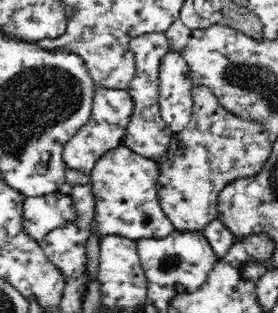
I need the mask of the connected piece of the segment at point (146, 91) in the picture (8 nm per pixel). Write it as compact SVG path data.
M153 32L134 37L130 41L130 50L134 53L136 61L136 72L128 88L131 99L134 101L134 113L123 136L122 146L131 148L147 159L156 160L164 155L168 147L172 146L171 141L174 135L163 120L158 104L160 96L158 71L159 64L168 52L167 36L164 32Z

